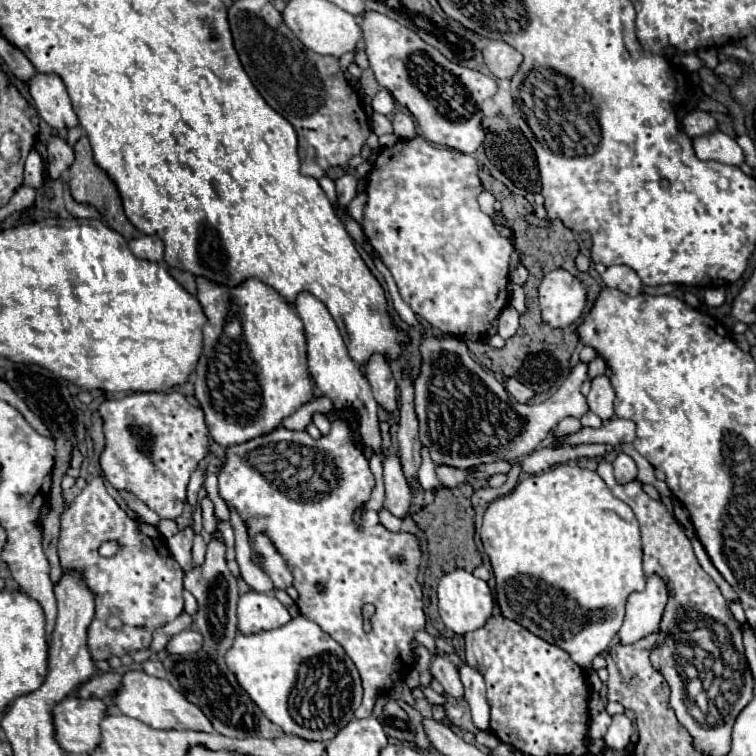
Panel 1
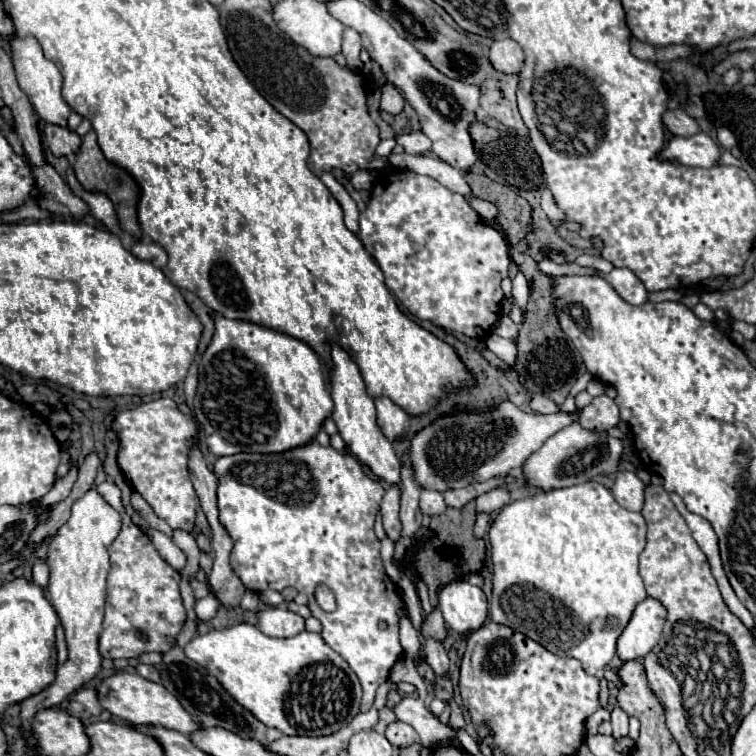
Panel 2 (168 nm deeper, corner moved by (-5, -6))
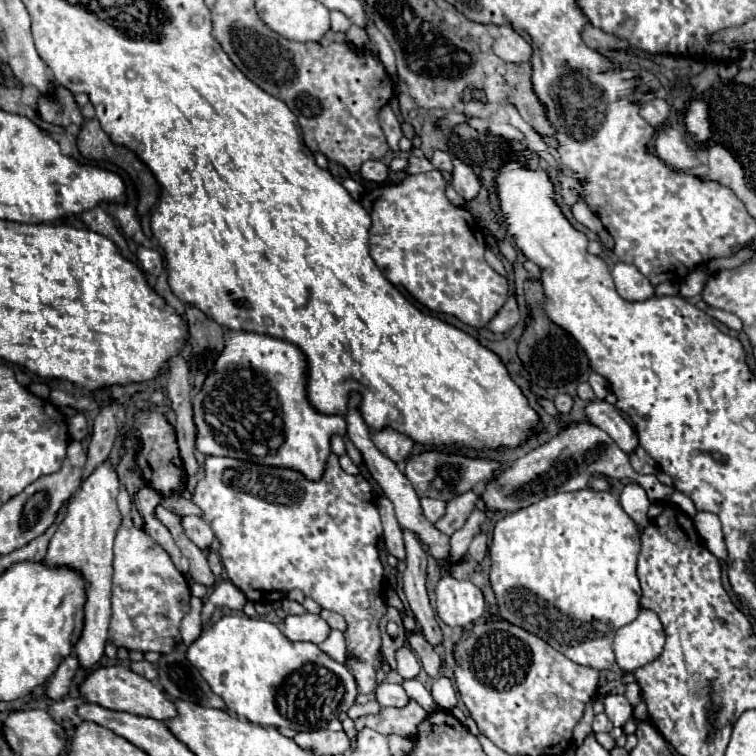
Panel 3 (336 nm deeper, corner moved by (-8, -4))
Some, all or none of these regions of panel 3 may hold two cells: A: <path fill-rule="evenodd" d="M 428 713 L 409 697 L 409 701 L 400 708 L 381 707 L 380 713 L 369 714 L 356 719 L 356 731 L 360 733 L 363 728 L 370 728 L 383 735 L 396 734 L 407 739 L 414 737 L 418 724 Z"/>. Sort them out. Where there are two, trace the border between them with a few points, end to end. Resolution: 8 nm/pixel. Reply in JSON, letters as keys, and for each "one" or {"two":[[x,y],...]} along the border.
{"A":"one"}

